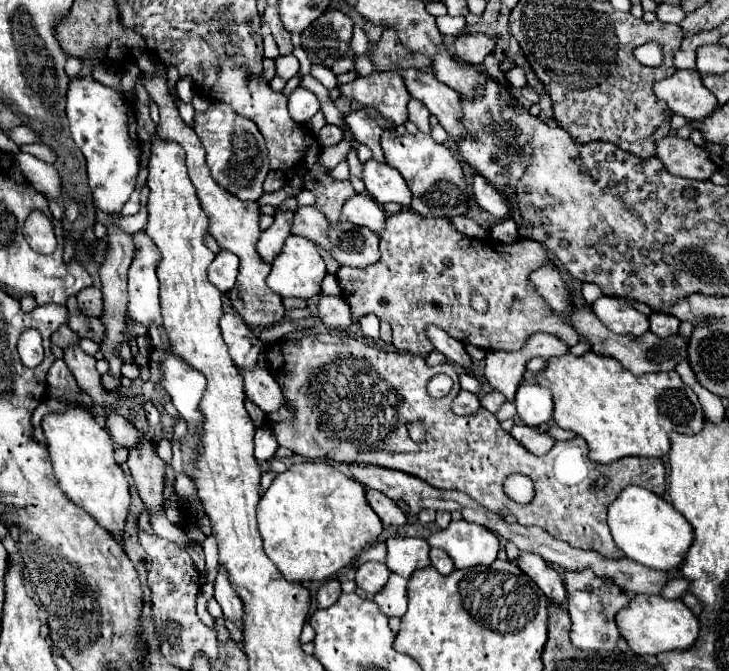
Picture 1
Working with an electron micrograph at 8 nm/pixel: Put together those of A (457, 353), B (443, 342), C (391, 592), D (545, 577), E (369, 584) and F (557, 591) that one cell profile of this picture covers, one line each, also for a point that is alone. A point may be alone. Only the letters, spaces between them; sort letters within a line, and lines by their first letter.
A B
C
D F
E

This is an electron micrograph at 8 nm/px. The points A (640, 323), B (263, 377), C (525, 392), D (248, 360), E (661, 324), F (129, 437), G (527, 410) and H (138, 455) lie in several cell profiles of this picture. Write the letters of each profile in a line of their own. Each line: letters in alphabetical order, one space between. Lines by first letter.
A
B
C G
D
E
F
H

